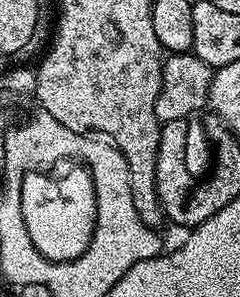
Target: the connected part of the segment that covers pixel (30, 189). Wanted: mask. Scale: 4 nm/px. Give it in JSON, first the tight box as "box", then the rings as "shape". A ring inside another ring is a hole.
{"box":[24,164,92,258],"shape":[[[62,164],[46,176],[27,178],[24,184],[24,214],[32,239],[52,258],[76,256],[86,246],[92,226],[92,188],[86,174],[74,164]],[[36,189],[44,190],[44,198],[36,206]]]}

